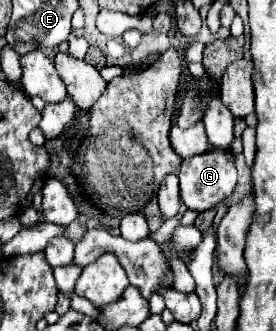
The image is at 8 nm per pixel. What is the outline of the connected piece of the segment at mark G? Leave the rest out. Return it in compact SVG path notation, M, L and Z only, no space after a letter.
M212 150L202 156L192 156L182 162L180 172L180 194L182 202L196 212L204 212L226 200L236 186L236 166L234 166L234 156L226 150Z

